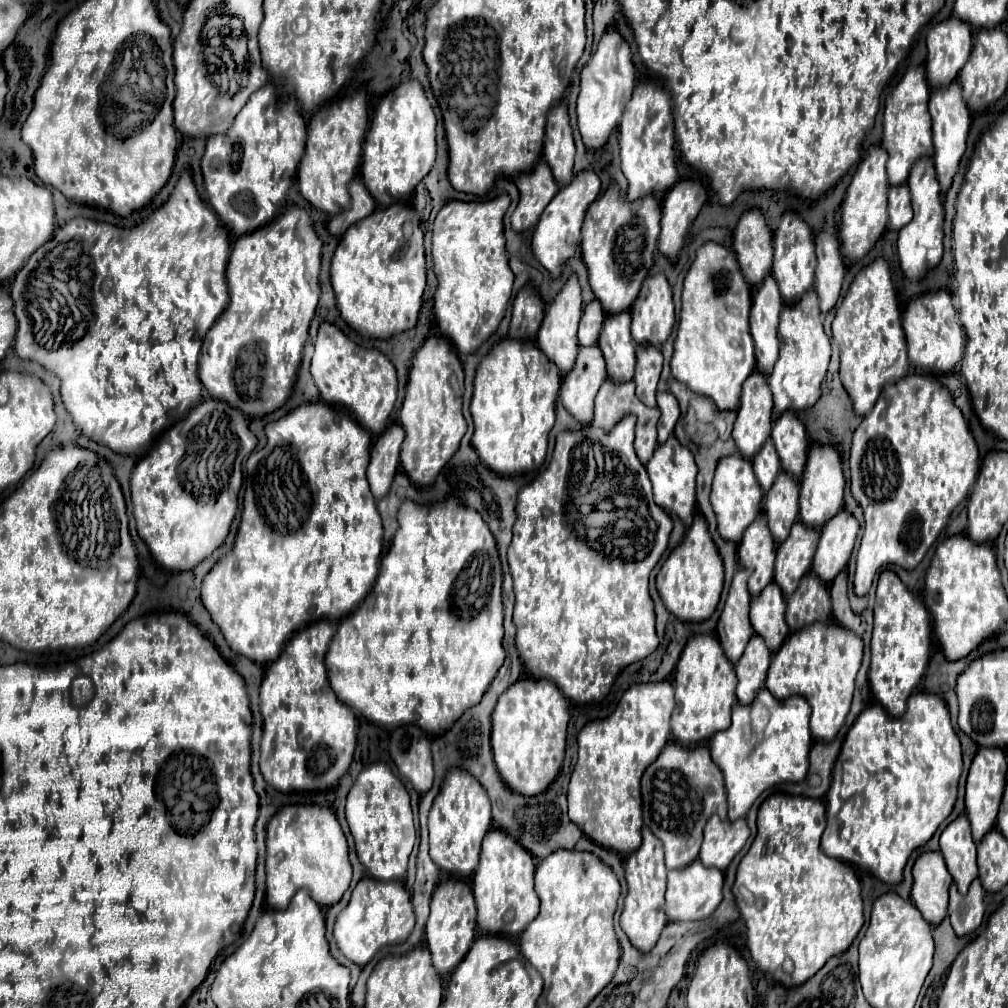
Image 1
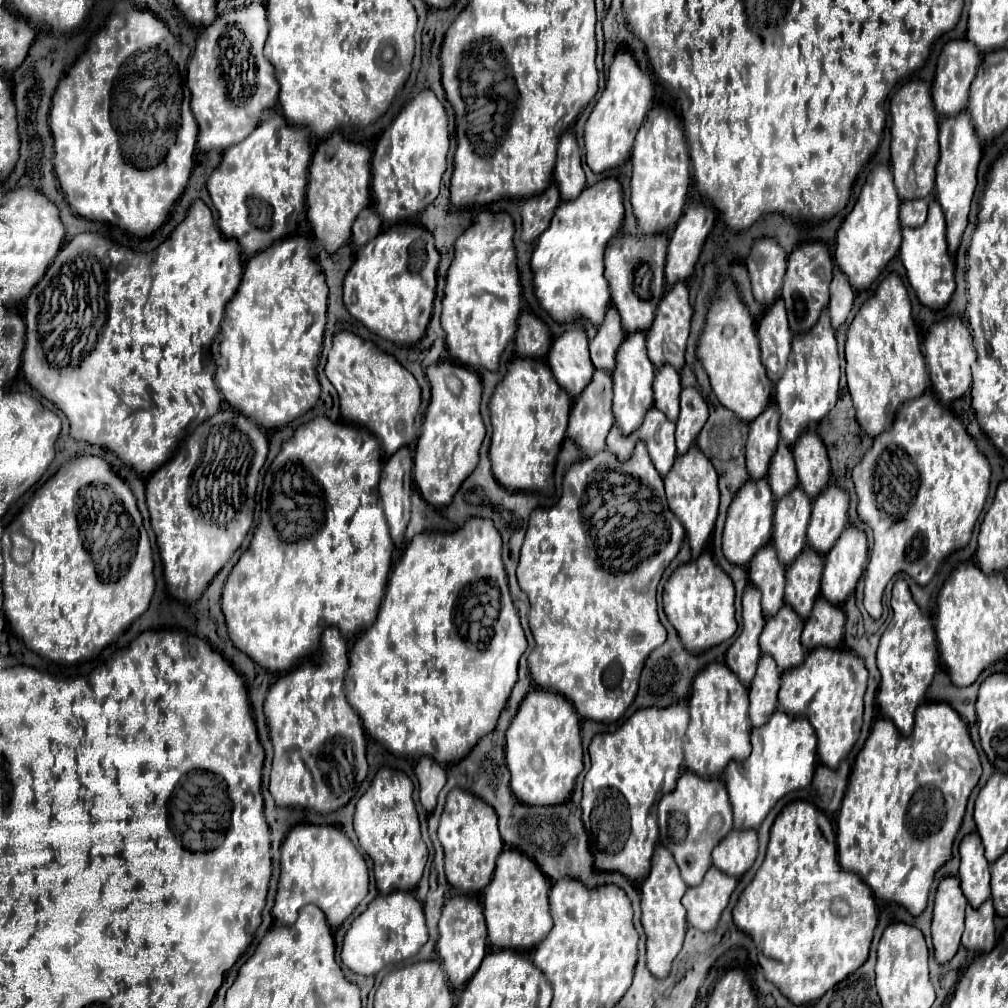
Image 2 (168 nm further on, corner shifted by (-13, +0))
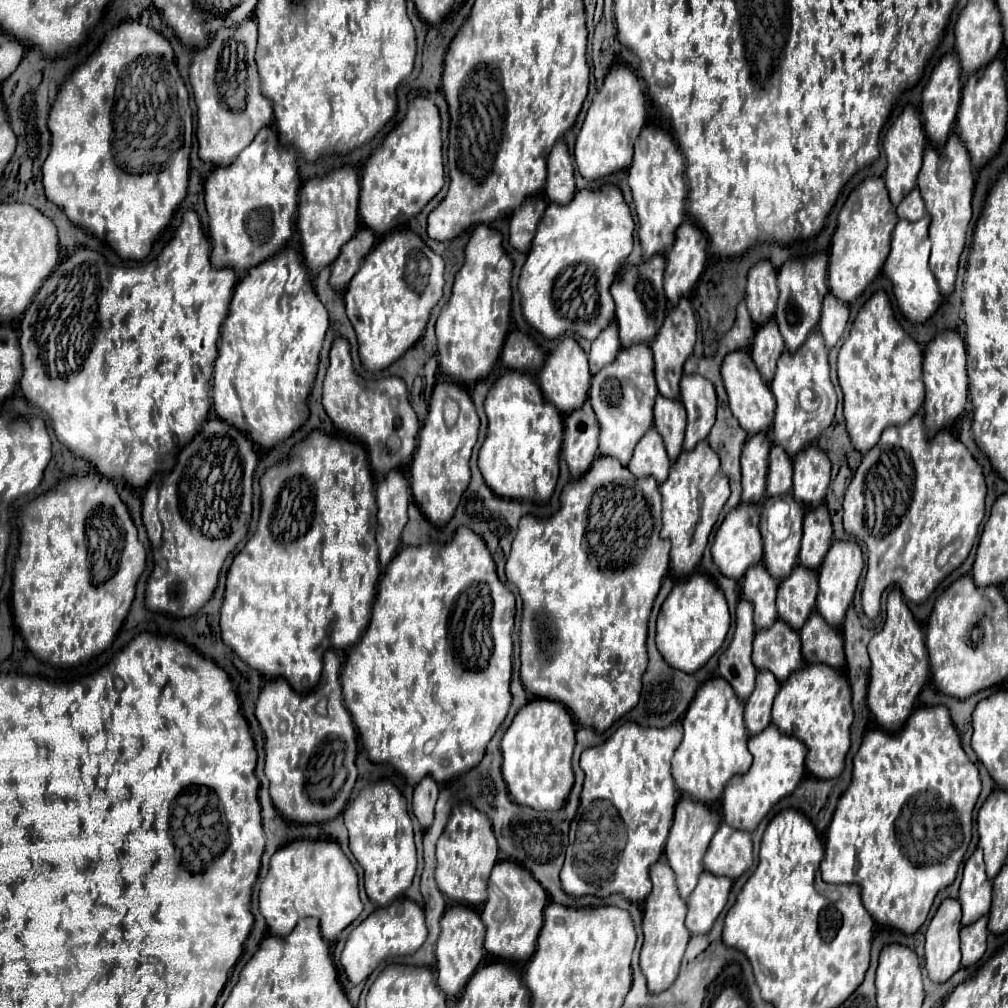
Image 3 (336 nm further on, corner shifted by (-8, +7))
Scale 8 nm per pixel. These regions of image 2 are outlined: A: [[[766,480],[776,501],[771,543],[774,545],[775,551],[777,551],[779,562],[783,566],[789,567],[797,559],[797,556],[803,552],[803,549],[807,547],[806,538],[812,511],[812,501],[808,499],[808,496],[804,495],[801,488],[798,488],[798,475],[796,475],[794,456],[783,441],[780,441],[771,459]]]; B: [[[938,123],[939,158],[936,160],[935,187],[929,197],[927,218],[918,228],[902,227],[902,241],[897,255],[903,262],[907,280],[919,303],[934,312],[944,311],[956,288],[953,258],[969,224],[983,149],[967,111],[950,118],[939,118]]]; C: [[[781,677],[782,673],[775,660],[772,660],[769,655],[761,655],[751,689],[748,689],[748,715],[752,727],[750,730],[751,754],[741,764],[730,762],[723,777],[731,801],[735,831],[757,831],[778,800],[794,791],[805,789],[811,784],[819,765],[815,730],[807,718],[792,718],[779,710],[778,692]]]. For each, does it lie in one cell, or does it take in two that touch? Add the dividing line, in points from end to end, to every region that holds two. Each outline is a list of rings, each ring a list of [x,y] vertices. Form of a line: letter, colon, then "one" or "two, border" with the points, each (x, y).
A: two, border (797, 487), (792, 488), (776, 501)
B: two, border (931, 196), (942, 210), (947, 252), (952, 259)
C: two, border (778, 710), (761, 726), (752, 728)

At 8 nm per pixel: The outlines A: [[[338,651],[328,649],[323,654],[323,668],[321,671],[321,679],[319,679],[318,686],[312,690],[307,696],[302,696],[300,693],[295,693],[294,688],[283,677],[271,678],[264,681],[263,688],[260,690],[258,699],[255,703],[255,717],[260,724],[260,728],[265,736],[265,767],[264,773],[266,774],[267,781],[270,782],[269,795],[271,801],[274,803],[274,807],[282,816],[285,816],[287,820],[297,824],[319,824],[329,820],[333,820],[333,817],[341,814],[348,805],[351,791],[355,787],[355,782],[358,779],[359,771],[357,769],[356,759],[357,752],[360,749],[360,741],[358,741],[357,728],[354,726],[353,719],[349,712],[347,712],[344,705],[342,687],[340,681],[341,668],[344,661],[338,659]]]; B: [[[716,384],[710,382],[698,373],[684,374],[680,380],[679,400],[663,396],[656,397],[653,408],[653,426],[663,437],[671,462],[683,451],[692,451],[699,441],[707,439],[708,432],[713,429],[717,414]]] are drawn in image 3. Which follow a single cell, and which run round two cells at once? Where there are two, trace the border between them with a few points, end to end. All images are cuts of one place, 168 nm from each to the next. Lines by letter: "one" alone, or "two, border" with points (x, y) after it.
A: one
B: two, border (679, 400), (685, 410), (685, 427), (681, 440), (683, 450)

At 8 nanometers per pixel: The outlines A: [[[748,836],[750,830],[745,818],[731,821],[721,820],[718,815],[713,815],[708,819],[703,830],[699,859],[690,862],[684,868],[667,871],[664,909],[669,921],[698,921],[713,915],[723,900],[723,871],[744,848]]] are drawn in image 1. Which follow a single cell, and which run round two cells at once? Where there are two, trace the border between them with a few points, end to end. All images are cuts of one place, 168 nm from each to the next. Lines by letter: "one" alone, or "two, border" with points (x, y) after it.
A: two, border (698, 859), (704, 864), (717, 867), (722, 871)

